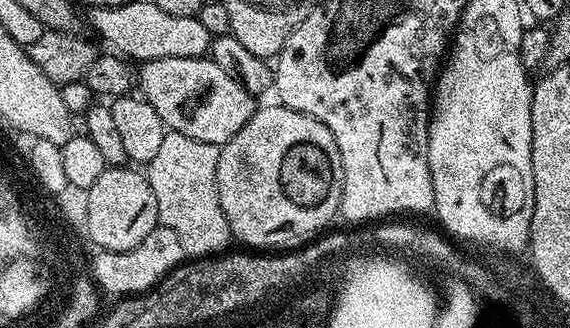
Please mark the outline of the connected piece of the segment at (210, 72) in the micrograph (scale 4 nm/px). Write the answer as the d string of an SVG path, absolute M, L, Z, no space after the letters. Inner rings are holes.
M209 56L140 63L139 94L151 104L151 108L155 108L155 112L159 112L159 120L163 120L166 131L191 136L191 140L203 140L203 144L218 148L231 140L247 120L251 120L255 109L254 95Z

